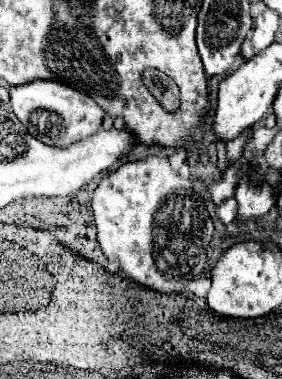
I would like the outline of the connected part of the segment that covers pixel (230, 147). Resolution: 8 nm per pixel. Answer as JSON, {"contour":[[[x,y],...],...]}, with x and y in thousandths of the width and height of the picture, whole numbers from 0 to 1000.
{"contour":[[[890,340],[869,346],[862,356],[848,356],[826,377],[805,377],[805,409],[812,409],[812,425],[840,425],[840,420],[862,409],[862,383],[869,383],[869,372],[883,367],[883,356],[890,356]]]}

